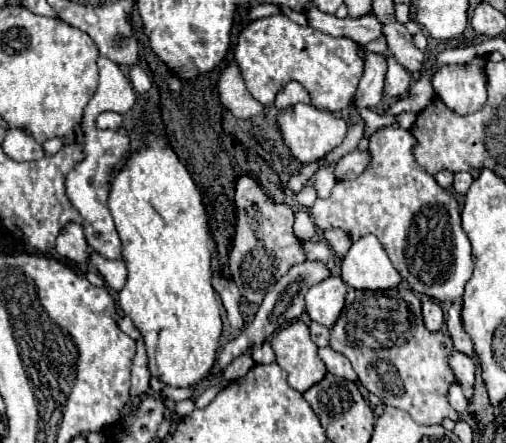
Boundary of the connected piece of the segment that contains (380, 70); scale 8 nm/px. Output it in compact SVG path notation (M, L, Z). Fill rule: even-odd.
M365 53L365 71L355 95L355 107L371 107L383 99L383 81L387 73L387 57L381 53Z

